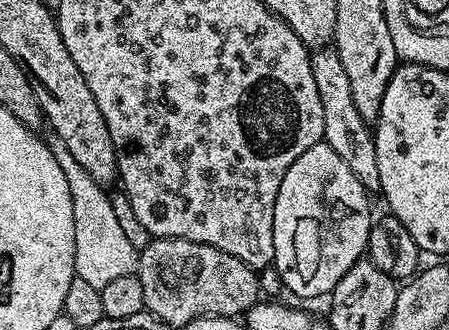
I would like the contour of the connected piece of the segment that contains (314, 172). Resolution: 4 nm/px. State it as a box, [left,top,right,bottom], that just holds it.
[274,140,374,298]

